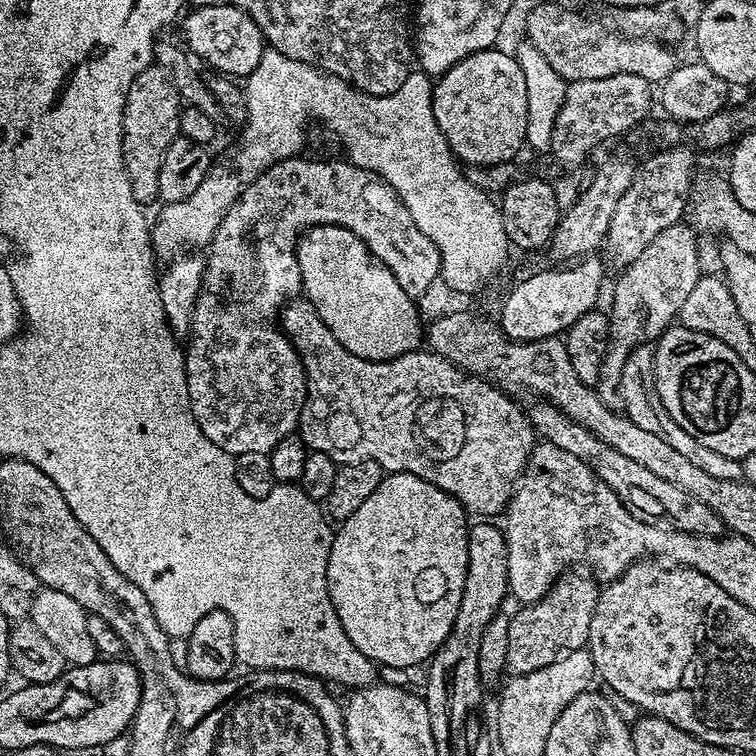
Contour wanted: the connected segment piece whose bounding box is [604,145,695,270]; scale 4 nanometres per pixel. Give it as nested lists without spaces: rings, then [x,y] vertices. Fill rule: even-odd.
[[[687,145],[661,149],[651,153],[652,156],[635,171],[629,189],[622,194],[621,201],[615,207],[604,243],[604,250],[612,254],[616,269],[623,270],[626,265],[634,262],[635,258],[640,258],[643,250],[646,250],[662,230],[679,223],[685,217],[695,177],[693,153],[695,154],[695,151]]]

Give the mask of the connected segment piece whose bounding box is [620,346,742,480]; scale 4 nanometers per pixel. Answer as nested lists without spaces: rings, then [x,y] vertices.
[[[651,347],[635,348],[626,358],[626,366],[622,366],[620,397],[624,403],[623,415],[628,416],[630,422],[634,422],[634,426],[642,426],[642,430],[650,430],[650,434],[658,434],[663,440],[670,442],[670,446],[674,446],[674,450],[678,450],[678,454],[686,454],[686,458],[690,458],[690,462],[694,462],[694,466],[706,470],[706,474],[711,474],[713,478],[722,478],[723,480],[741,479],[741,461],[731,460],[722,454],[714,454],[714,450],[702,446],[693,436],[686,434],[686,430],[682,430],[682,426],[678,426],[678,422],[674,422],[674,418],[670,418],[670,414],[662,406],[662,402],[656,393],[652,354],[653,349]]]

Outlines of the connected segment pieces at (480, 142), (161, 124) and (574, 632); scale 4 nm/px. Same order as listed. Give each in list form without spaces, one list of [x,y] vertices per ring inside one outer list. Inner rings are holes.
[[[497,50],[474,53],[442,73],[432,86],[434,118],[453,156],[464,166],[506,164],[515,161],[526,144],[526,77],[515,55]]]
[[[152,63],[130,86],[126,94],[124,121],[122,122],[122,158],[124,169],[130,182],[130,190],[141,206],[157,203],[158,170],[162,170],[162,158],[176,137],[180,135],[180,113],[182,101],[174,82],[162,70],[162,66]]]
[[[565,570],[552,582],[552,589],[537,604],[525,604],[510,616],[510,642],[506,642],[506,668],[512,676],[525,676],[574,650],[587,648],[594,606],[601,585],[587,571]]]

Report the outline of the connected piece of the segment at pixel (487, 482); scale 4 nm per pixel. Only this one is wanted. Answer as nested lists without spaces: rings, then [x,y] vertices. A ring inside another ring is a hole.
[[[293,298],[289,300],[282,309],[282,320],[283,316],[282,331],[292,341],[296,355],[299,356],[300,363],[304,365],[304,376],[308,380],[308,393],[304,395],[304,405],[300,411],[298,435],[304,440],[304,444],[309,450],[313,452],[321,451],[322,454],[329,456],[337,466],[362,462],[363,460],[373,460],[378,462],[378,466],[384,468],[385,473],[405,472],[406,474],[414,474],[418,478],[438,486],[446,494],[453,496],[464,507],[465,513],[471,514],[473,517],[476,515],[476,518],[496,518],[492,516],[498,515],[497,517],[499,517],[507,509],[508,501],[512,498],[512,490],[516,487],[524,467],[528,465],[528,456],[532,453],[532,449],[538,440],[532,421],[526,415],[525,409],[523,407],[519,408],[508,397],[511,395],[507,391],[501,390],[487,380],[481,380],[479,376],[465,372],[457,364],[452,364],[446,358],[442,358],[438,353],[431,350],[407,352],[393,360],[358,358],[354,354],[350,354],[350,350],[346,350],[346,346],[342,346],[342,342],[338,342],[338,338],[334,338],[334,334],[330,334],[330,330],[322,322],[322,318],[318,318],[318,314],[307,299]]]

